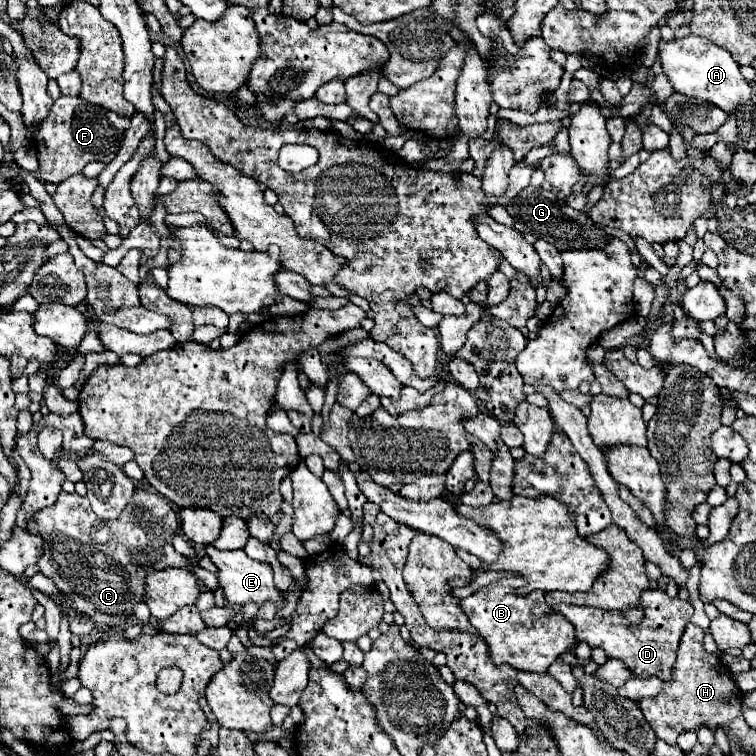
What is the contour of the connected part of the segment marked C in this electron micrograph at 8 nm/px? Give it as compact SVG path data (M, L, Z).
M136 489L132 501L114 521L98 519L86 497L62 491L52 507L40 509L32 521L28 521L28 529L44 539L44 555L38 561L40 573L54 581L60 593L74 603L78 613L84 613L84 617L100 629L112 629L130 621L134 617L134 605L144 601L144 577L156 569L172 567L172 537L178 533L178 517L166 497L146 489Z

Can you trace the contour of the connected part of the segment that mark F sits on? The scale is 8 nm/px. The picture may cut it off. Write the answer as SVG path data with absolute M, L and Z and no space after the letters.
M70 95L56 99L48 119L42 121L42 127L34 139L36 143L32 143L40 161L38 173L32 175L40 181L50 181L58 185L68 177L80 173L88 161L110 163L122 145L128 125L130 125L128 117L120 117L108 109L92 105L82 97Z

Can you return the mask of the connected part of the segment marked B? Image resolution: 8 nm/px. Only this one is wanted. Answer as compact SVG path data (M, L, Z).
M524 577L502 579L462 599L460 605L466 611L472 627L476 627L484 637L496 665L508 663L510 667L520 671L546 673L562 653L576 649L576 631L566 617L560 617L560 613L546 605L544 591L530 591L526 595L520 595L518 589L524 585Z

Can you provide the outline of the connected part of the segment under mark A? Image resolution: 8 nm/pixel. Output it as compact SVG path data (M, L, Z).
M688 35L684 39L674 39L670 43L660 41L658 55L662 61L662 71L672 81L674 91L690 99L702 99L714 103L726 113L746 111L748 105L752 103L752 85L742 77L740 65L732 59L732 55L726 49L712 45L702 37Z

